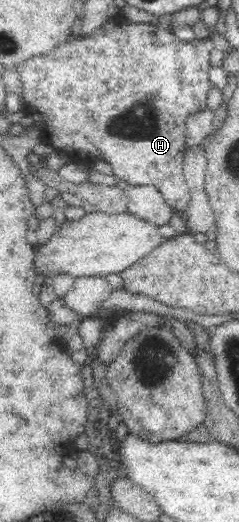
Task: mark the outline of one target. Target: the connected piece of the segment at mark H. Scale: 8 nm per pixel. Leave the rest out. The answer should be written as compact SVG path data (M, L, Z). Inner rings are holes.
M111 18L103 26L97 28L95 32L91 32L90 36L79 39L69 37L61 46L57 45L55 50L51 50L45 56L33 57L16 66L21 74L21 100L25 106L28 116L34 120L34 125L45 134L49 134L49 144L55 149L66 151L69 154L80 156L81 158L91 157L94 160L103 159L107 161L112 168L113 176L125 180L129 185L147 186L153 185L163 195L166 202L176 213L181 213L187 204L189 204L190 194L189 187L184 179L183 161L184 152L186 151L186 120L190 114L203 110L208 107L207 93L210 89L210 80L208 70L210 69L209 54L214 49L211 39L199 39L195 37L191 42L180 42L173 33L170 33L165 24L152 23L129 23L123 19L121 24L117 24L115 18Z

